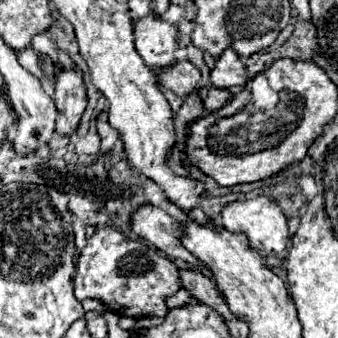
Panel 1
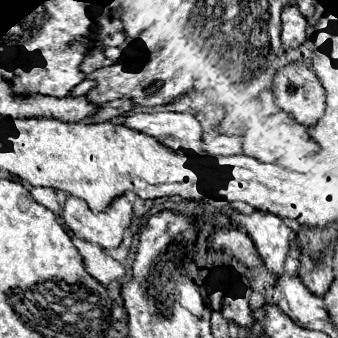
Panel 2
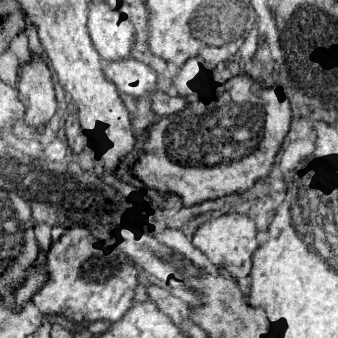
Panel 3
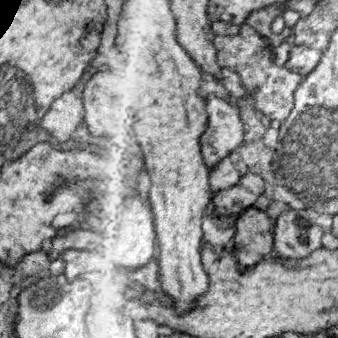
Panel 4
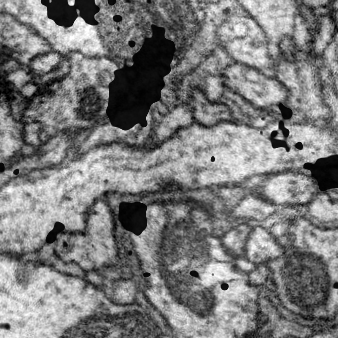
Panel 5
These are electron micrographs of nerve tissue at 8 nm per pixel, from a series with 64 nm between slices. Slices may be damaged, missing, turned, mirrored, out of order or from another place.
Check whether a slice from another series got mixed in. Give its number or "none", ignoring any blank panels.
none

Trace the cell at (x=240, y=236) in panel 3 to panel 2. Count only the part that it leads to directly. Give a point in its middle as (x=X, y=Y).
(x=106, y=230)

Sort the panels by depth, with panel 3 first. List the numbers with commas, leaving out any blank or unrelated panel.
3, 1, 5, 2, 4

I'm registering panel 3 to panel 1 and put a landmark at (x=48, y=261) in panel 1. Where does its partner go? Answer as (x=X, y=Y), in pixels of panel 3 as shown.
(x=12, y=268)

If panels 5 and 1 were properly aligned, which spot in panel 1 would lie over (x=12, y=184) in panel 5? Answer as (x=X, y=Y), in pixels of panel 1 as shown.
(x=234, y=311)

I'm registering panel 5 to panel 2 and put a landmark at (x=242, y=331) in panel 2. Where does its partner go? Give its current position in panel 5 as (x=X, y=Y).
(x=280, y=265)

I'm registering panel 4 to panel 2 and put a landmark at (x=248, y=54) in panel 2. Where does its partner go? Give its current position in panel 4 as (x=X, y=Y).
(x=310, y=184)

